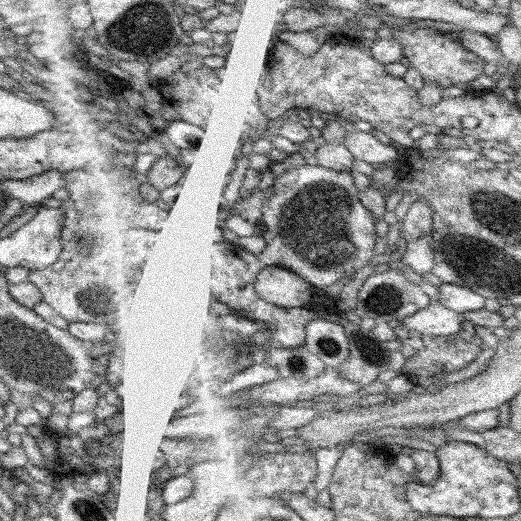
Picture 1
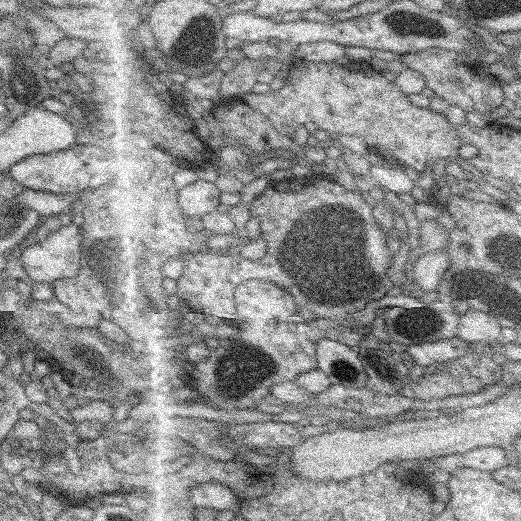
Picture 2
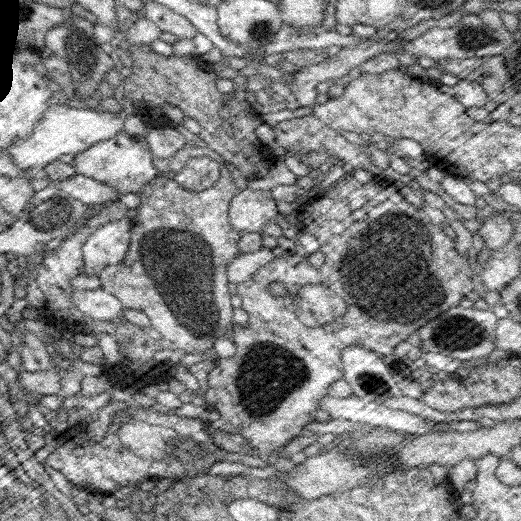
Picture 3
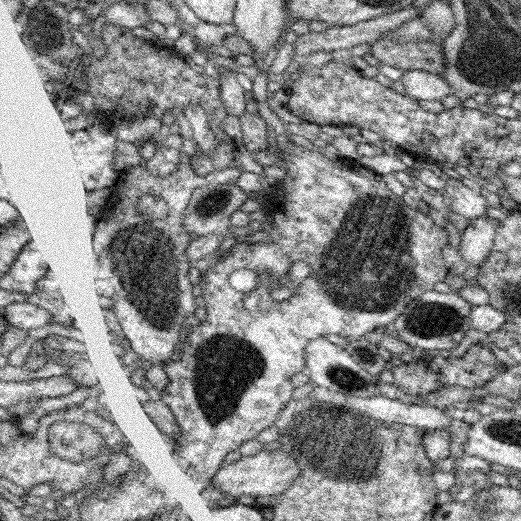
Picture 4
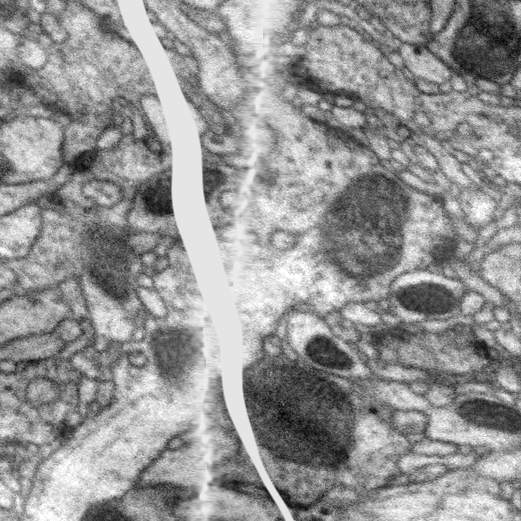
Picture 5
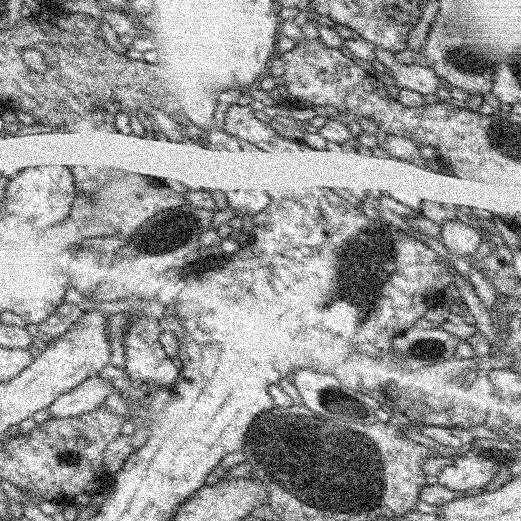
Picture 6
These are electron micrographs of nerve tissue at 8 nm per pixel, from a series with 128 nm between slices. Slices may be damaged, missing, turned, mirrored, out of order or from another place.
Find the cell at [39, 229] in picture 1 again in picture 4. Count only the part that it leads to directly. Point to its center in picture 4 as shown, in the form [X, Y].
[34, 260]

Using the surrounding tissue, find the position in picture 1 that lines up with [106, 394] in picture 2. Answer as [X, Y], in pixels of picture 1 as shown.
[46, 378]

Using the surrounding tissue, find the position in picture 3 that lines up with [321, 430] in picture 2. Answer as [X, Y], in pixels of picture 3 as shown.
[351, 440]

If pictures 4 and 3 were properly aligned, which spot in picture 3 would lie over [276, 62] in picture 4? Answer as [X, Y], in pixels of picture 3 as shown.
[320, 68]

